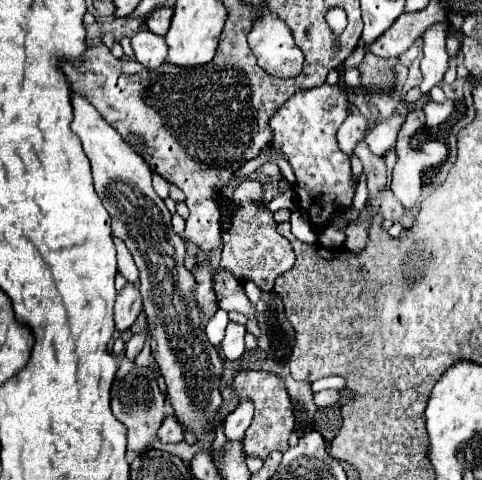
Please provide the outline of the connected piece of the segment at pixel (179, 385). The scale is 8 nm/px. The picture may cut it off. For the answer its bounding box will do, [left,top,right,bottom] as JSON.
[71,91,223,439]

